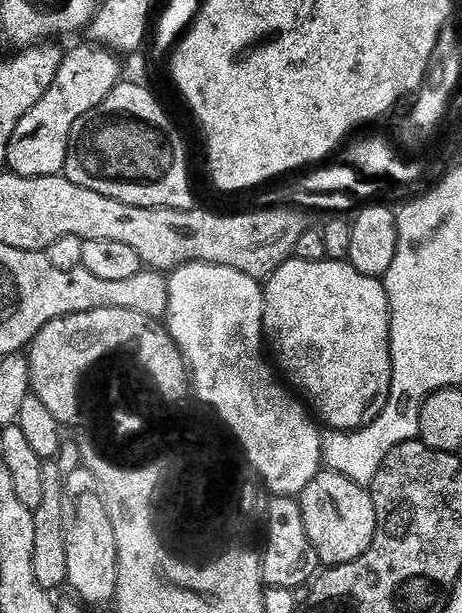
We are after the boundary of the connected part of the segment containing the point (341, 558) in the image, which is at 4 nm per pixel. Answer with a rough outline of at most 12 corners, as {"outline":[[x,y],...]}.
{"outline":[[323,469],[302,490],[319,564],[356,561],[378,522],[365,486]]}

